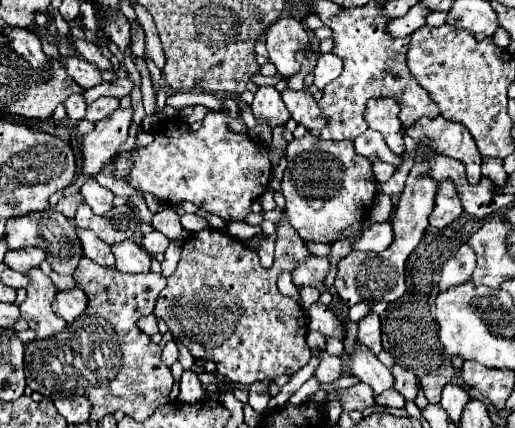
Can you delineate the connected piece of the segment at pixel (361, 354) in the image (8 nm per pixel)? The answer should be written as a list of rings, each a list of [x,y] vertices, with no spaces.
[[[355,346],[353,354],[347,358],[347,370],[357,376],[361,382],[373,388],[373,396],[381,392],[393,390],[393,374],[391,370],[379,362],[379,358],[369,352],[365,346]]]

